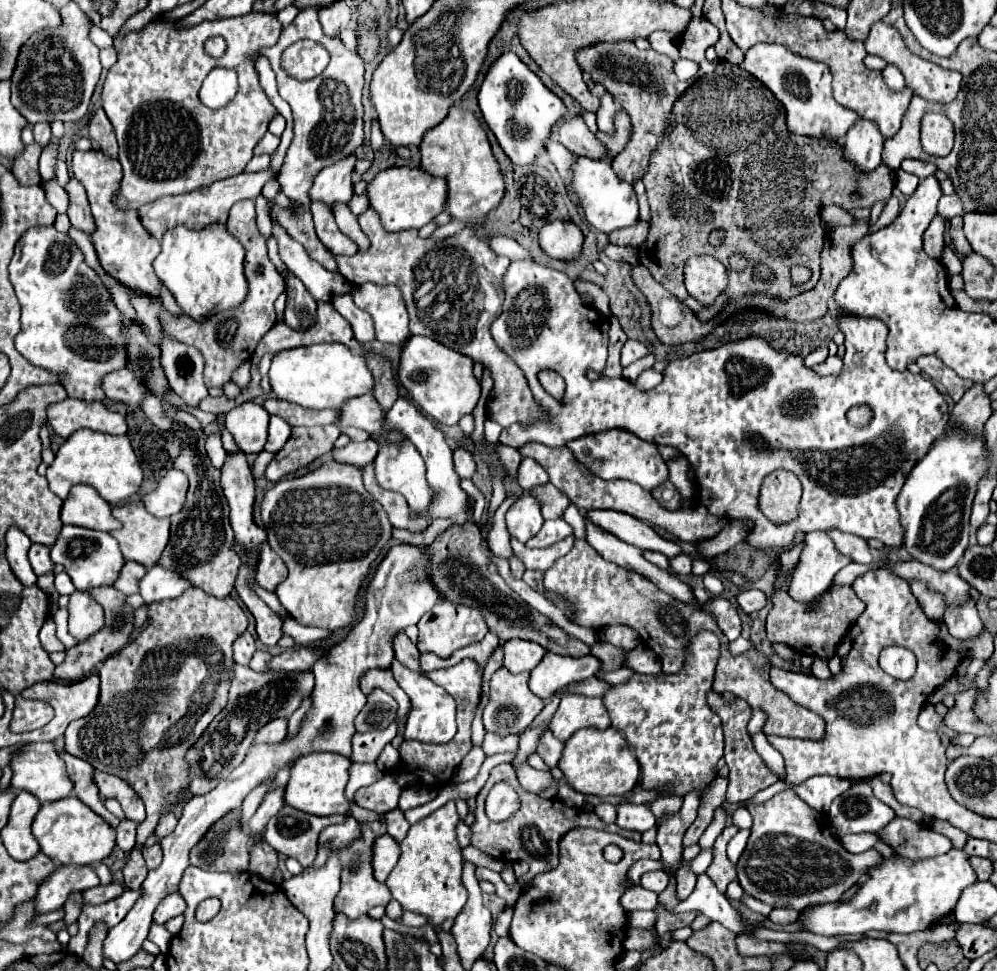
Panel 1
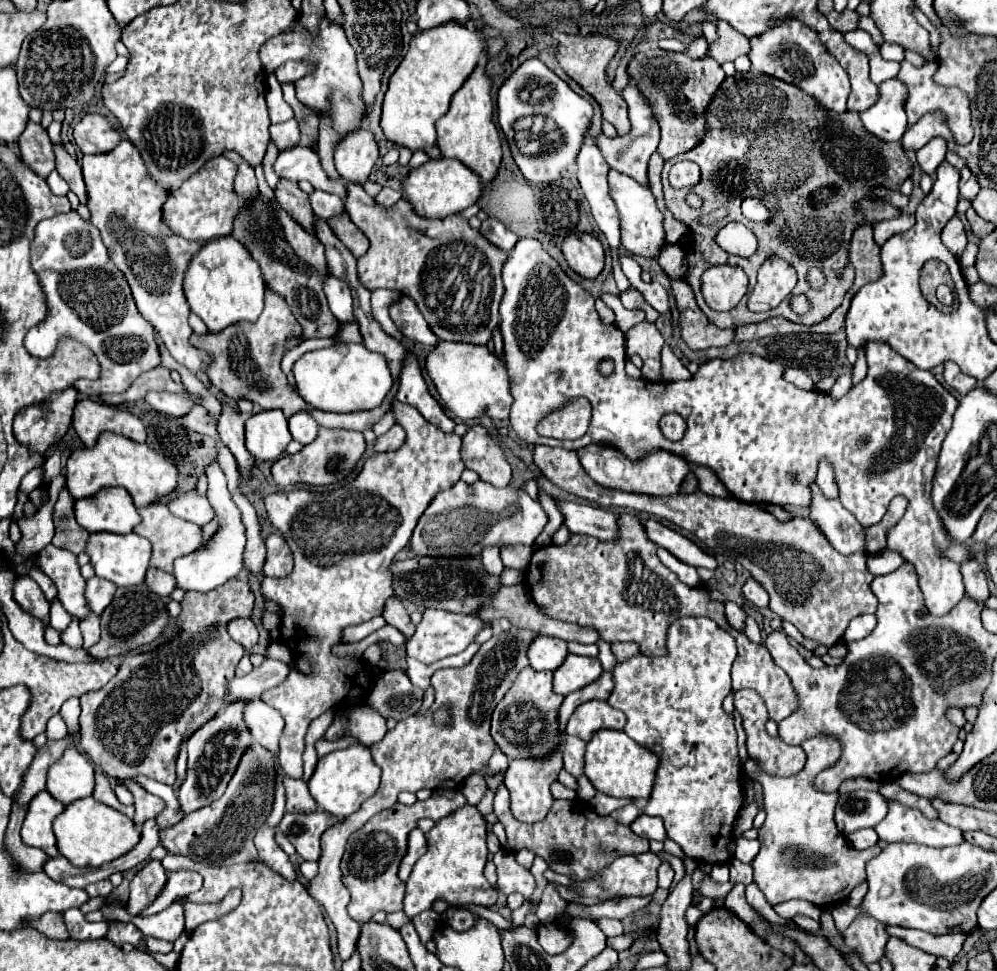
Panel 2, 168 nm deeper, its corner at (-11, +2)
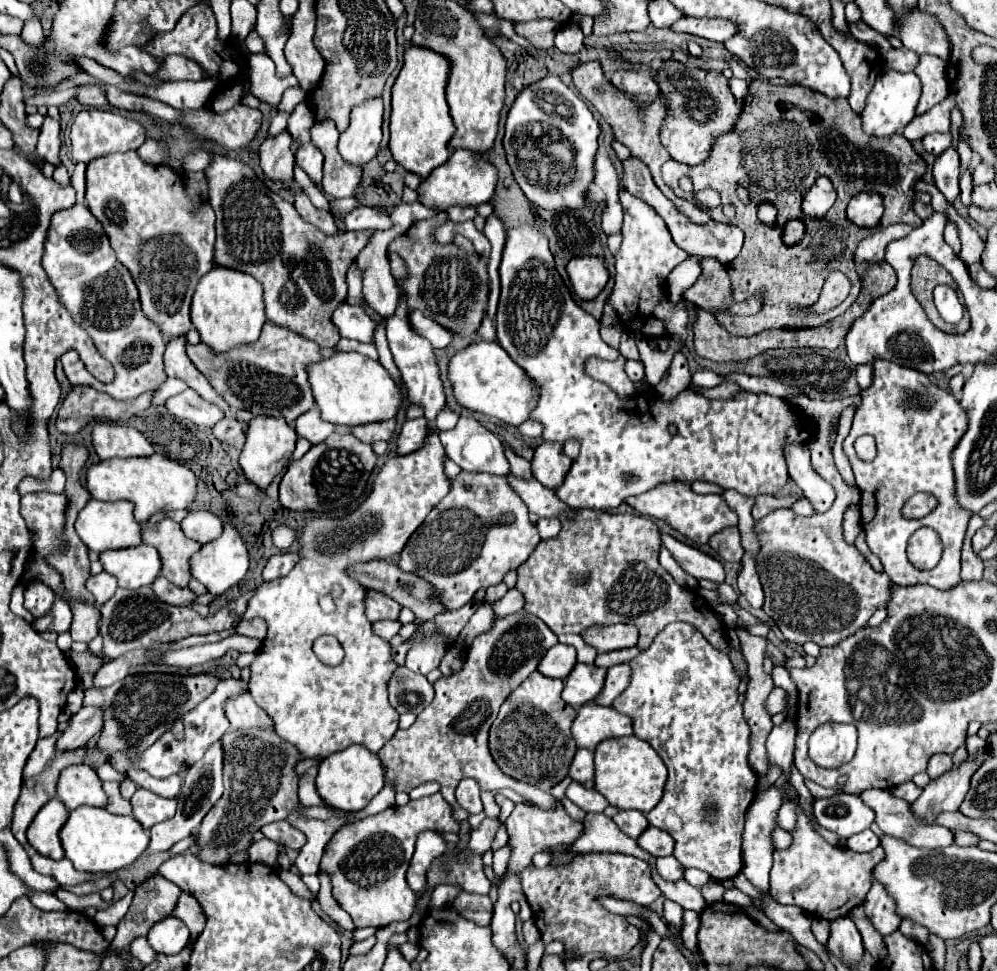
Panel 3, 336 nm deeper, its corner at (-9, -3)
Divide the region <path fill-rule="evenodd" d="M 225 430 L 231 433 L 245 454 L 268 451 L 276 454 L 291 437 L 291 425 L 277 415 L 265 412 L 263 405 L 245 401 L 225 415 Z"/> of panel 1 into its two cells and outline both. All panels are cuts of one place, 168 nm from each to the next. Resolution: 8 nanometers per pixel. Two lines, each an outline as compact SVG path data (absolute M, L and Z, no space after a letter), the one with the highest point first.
M248 400L237 405L225 415L225 430L231 433L236 445L243 453L260 454L264 444L267 444L269 417L270 414L265 412L263 405Z
M270 415L268 425L267 444L264 444L263 451L276 454L280 448L283 448L288 437L291 437L291 425L283 421L277 415Z

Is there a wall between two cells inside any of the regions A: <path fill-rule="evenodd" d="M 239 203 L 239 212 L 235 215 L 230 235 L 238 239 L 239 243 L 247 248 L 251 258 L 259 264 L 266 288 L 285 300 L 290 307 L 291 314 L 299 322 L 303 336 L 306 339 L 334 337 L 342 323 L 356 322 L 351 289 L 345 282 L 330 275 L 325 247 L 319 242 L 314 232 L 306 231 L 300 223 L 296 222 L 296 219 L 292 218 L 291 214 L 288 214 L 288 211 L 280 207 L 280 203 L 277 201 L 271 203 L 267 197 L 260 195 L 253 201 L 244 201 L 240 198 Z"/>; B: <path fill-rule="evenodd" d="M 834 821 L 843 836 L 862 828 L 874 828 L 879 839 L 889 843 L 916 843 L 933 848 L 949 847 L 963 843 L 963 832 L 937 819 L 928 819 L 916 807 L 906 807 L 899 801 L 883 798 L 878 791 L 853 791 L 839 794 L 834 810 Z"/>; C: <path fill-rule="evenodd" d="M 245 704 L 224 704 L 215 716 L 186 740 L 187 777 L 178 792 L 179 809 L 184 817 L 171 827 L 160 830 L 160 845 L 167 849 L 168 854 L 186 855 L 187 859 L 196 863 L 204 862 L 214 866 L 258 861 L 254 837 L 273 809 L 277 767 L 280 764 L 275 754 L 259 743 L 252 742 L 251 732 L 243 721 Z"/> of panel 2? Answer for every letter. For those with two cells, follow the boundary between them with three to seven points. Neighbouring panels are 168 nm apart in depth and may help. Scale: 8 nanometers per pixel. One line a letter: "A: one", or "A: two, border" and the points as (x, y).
A: two, border (330, 275), (324, 281), (323, 292), (330, 312), (341, 323)
B: two, border (887, 800), (887, 809), (884, 817), (873, 827)
C: two, border (252, 743), (243, 751), (222, 793), (208, 805), (191, 811), (184, 816)

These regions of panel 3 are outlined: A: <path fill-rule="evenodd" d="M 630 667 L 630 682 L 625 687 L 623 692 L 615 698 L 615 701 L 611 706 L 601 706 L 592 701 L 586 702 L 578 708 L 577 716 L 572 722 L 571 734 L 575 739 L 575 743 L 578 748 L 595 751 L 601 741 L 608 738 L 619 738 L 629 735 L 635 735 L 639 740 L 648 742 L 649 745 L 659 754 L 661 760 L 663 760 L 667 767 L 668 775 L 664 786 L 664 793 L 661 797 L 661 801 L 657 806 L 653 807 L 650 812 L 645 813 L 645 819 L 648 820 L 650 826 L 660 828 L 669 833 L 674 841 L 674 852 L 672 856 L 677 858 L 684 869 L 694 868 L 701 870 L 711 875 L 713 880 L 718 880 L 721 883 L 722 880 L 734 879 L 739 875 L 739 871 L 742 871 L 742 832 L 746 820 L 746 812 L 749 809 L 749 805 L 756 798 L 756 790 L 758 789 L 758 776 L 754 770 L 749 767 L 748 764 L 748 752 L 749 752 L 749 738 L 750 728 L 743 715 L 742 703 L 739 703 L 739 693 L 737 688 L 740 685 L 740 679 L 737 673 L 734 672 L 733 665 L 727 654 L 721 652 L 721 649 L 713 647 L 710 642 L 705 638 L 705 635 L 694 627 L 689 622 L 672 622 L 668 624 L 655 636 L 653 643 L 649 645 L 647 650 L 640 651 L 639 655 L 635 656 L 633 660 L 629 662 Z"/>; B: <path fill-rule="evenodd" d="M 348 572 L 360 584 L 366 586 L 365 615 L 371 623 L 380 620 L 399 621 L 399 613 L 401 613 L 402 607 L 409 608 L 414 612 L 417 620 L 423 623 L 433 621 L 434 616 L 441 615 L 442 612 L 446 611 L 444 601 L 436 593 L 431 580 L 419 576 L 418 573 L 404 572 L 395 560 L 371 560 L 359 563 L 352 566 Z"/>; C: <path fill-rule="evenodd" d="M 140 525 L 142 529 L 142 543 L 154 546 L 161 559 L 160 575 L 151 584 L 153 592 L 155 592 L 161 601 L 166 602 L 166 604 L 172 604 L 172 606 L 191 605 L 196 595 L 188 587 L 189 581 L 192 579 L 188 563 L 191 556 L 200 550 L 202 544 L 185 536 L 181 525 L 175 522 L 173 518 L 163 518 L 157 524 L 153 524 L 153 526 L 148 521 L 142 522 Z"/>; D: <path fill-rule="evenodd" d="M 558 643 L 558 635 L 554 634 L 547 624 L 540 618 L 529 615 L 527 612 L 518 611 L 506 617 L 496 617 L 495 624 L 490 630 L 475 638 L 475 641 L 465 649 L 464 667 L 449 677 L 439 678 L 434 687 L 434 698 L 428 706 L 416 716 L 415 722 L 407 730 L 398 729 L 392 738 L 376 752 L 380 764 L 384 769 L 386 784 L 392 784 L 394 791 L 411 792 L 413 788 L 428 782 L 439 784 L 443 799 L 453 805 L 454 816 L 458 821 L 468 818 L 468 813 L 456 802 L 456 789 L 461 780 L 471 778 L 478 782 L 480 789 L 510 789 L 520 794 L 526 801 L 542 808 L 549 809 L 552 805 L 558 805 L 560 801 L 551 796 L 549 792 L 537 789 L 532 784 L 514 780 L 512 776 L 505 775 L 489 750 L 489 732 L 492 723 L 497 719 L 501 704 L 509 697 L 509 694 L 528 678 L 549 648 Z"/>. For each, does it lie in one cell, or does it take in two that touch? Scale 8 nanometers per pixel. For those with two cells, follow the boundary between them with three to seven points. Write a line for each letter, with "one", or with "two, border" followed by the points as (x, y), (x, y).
A: two, border (612, 704), (630, 719), (633, 734)
B: two, border (367, 589), (382, 591), (402, 606)
C: two, border (159, 575), (163, 575), (177, 586), (187, 587)
D: one

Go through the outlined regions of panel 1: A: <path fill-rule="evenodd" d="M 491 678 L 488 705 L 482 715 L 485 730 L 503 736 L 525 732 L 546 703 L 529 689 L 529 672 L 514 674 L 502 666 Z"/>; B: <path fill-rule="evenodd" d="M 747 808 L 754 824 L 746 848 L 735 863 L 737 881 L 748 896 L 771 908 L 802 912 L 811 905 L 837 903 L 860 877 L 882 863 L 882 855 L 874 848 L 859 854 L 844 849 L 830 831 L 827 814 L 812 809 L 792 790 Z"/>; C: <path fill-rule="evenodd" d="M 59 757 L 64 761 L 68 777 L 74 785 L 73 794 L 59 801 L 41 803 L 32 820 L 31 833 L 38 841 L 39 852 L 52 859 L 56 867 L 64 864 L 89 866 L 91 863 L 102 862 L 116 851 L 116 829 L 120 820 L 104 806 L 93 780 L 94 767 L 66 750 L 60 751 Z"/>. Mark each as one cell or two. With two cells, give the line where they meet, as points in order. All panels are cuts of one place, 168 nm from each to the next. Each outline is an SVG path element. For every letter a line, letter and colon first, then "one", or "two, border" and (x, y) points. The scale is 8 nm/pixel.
A: one
B: one
C: two, border (73, 794), (94, 811), (115, 830)

